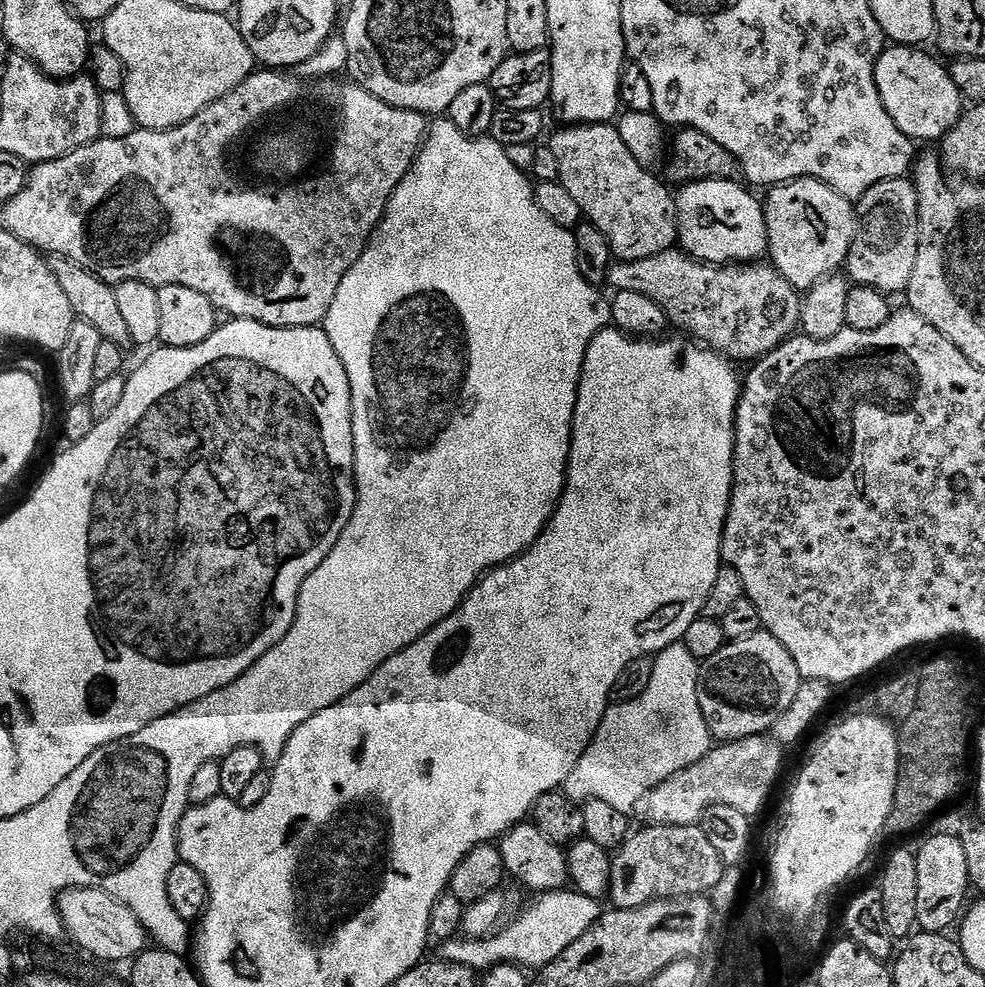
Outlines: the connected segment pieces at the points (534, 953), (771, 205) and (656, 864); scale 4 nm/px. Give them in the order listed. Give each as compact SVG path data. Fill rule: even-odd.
M575 890L550 892L533 900L536 901L512 925L501 927L494 936L485 936L483 940L457 938L443 941L439 945L439 959L473 970L495 968L497 964L515 964L525 970L539 970L554 962L570 942L578 942L578 938L598 922L602 911L601 901Z
M791 180L789 184L778 184L769 187L767 192L768 197L763 197L762 203L764 205L764 221L766 222L766 230L768 231L767 255L770 257L772 267L778 269L782 274L782 278L786 278L786 282L790 282L790 286L794 286L797 290L812 288L819 280L824 280L827 276L839 273L847 265L848 251L856 237L856 209L853 201L847 200L842 194L838 194L833 188L817 180Z
M695 824L644 826L641 832L633 831L624 845L612 856L612 873L607 899L612 900L610 902L612 908L637 908L656 900L683 900L685 896L703 896L710 894L714 886L718 886L725 870L722 858L718 858L718 850L714 850L710 838L706 838L703 827Z

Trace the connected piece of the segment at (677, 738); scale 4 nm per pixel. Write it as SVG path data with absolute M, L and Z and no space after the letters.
M683 642L672 644L655 657L656 676L650 678L650 686L638 698L625 704L613 703L602 718L598 730L592 739L592 747L578 762L575 772L564 783L563 791L571 800L583 802L597 800L614 806L614 810L631 813L632 807L639 805L652 789L678 770L690 767L698 762L714 746L712 732L706 726L702 706L698 706L698 678L702 667L701 661L686 650Z

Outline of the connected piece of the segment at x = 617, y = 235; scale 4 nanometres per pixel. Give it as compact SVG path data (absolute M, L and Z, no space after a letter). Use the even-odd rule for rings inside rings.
M605 122L564 126L559 130L550 140L558 158L558 183L566 186L574 202L578 202L583 219L603 234L617 261L650 258L677 243L673 193L668 193L669 185L660 181L659 175L638 166L626 142L622 142L619 127Z

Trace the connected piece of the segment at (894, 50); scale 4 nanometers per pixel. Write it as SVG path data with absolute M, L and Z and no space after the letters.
M920 46L885 47L876 63L876 85L882 106L886 106L886 114L894 118L894 126L898 126L902 134L914 142L939 142L958 122L966 100L951 78L949 69L924 51L928 50Z

